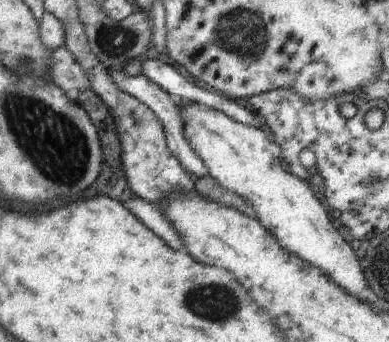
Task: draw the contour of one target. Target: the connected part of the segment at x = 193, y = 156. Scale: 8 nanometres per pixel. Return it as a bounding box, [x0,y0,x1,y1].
[108,68,212,178]

